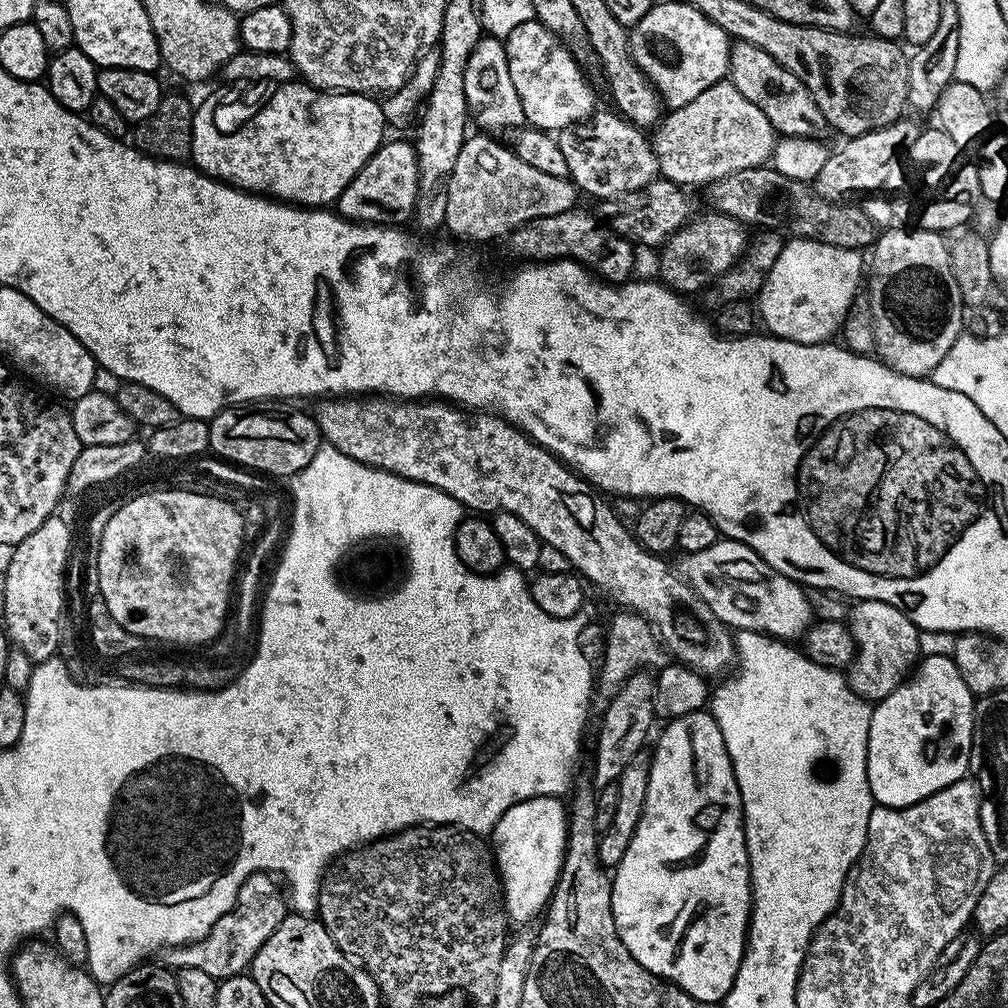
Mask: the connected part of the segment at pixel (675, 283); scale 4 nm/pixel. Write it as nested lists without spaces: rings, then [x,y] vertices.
[[[712,210],[708,214],[709,216],[697,215],[689,220],[659,249],[658,276],[673,292],[703,293],[709,286],[715,285],[721,276],[725,276],[749,247],[749,229],[744,224],[718,211]]]

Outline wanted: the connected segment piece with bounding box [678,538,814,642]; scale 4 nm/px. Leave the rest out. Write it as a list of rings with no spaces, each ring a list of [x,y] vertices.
[[[721,538],[707,550],[685,552],[679,558],[679,575],[729,629],[765,632],[778,640],[796,642],[813,627],[809,593],[797,581],[774,570],[749,544]]]

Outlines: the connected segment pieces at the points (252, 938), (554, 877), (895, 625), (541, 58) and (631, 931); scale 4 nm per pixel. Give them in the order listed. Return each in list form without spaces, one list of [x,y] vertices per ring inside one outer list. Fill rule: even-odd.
[[[255,872],[242,882],[236,895],[236,905],[222,914],[204,939],[180,947],[161,949],[160,960],[165,967],[179,970],[184,967],[202,970],[217,982],[228,980],[249,971],[254,954],[262,950],[262,942],[278,930],[286,915],[286,896],[280,893],[281,881],[268,872]]]
[[[535,796],[518,802],[498,818],[490,833],[490,847],[496,857],[496,867],[504,889],[504,911],[513,925],[528,926],[548,907],[552,892],[560,880],[560,867],[564,861],[564,847],[568,845],[568,813],[566,804],[559,796]]]
[[[862,600],[853,605],[852,613],[846,616],[846,623],[856,642],[856,657],[846,669],[846,679],[862,699],[879,702],[904,683],[917,667],[922,656],[922,632],[903,608],[895,608],[877,600]]]
[[[533,18],[518,26],[506,38],[508,50],[508,65],[510,78],[514,78],[514,90],[518,90],[518,98],[522,98],[525,121],[533,128],[540,128],[544,132],[559,133],[561,128],[569,128],[571,124],[579,124],[587,120],[597,107],[596,96],[584,77],[578,61],[572,57],[567,43],[552,33],[549,28],[542,26],[540,21]]]
[[[701,710],[694,714],[686,714],[677,720],[669,720],[663,725],[660,737],[656,740],[656,749],[651,749],[652,765],[650,778],[646,786],[646,806],[638,809],[640,817],[636,820],[636,829],[620,856],[620,865],[612,876],[612,909],[614,922],[626,950],[634,954],[634,958],[646,970],[663,980],[670,980],[686,994],[696,1000],[719,1005],[728,996],[734,986],[734,978],[740,969],[744,957],[744,946],[748,942],[748,919],[752,916],[752,879],[748,865],[746,850],[746,834],[744,833],[744,807],[742,794],[738,790],[738,782],[734,774],[734,766],[730,762],[730,754],[726,750],[726,742],[722,738],[722,730],[718,730],[718,722],[712,717],[711,711]]]

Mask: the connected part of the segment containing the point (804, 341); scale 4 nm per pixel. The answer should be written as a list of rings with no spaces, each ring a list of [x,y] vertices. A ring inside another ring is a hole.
[[[789,239],[756,298],[759,317],[767,326],[765,329],[773,336],[802,345],[820,344],[829,341],[844,320],[843,343],[848,351],[871,353],[874,348],[872,303],[864,294],[853,302],[862,270],[866,268],[862,256],[861,251],[828,245],[818,240]]]

